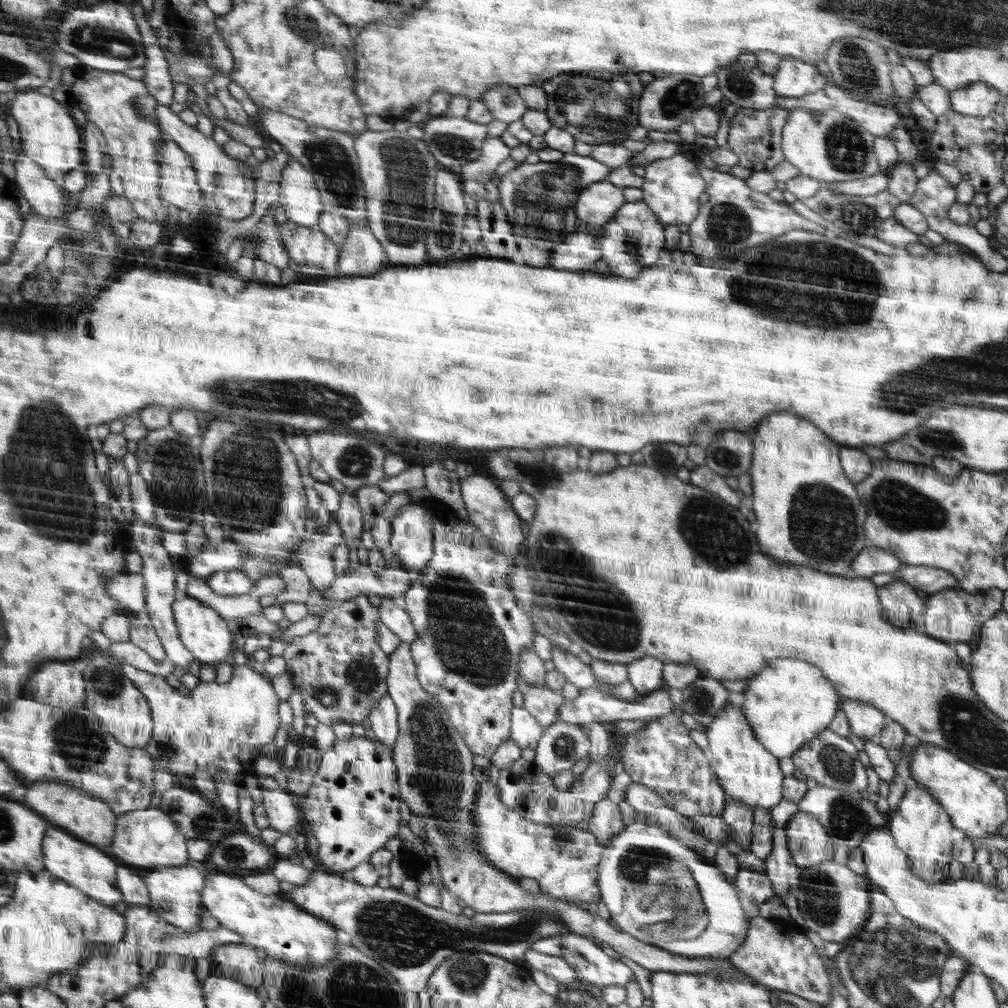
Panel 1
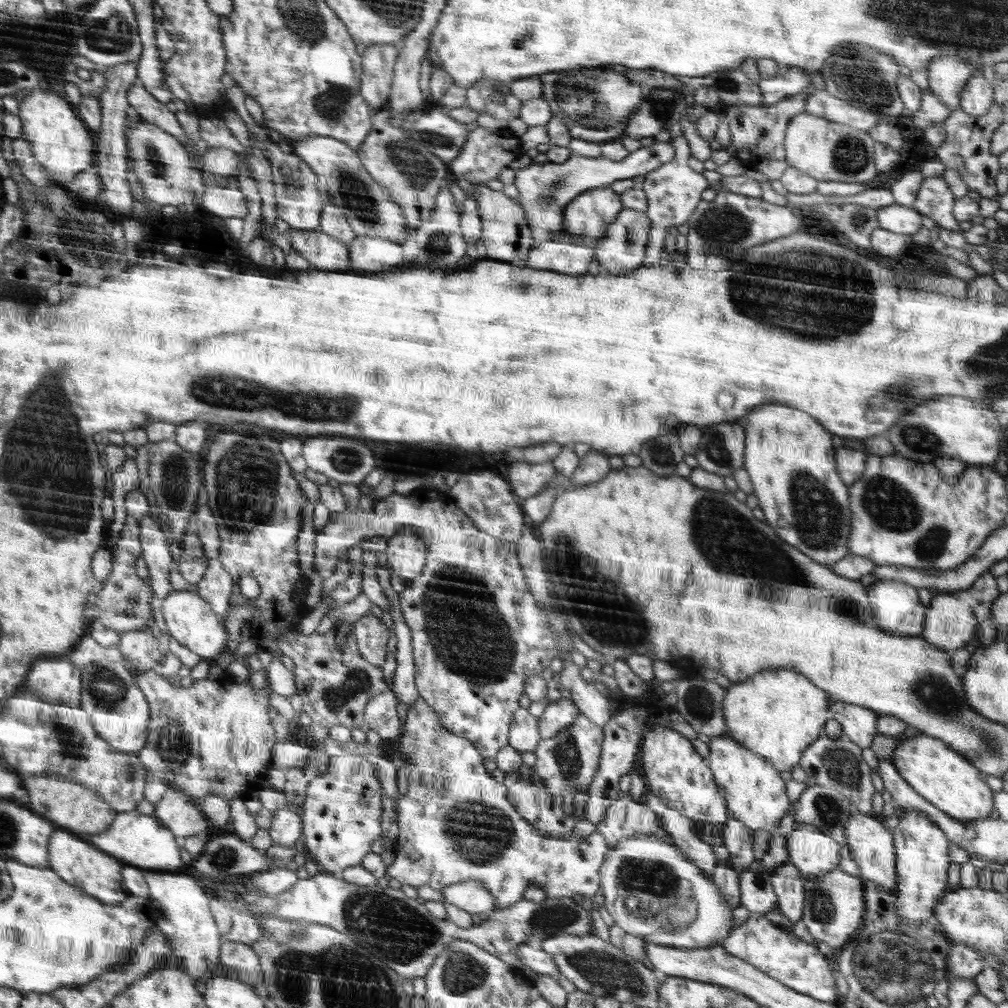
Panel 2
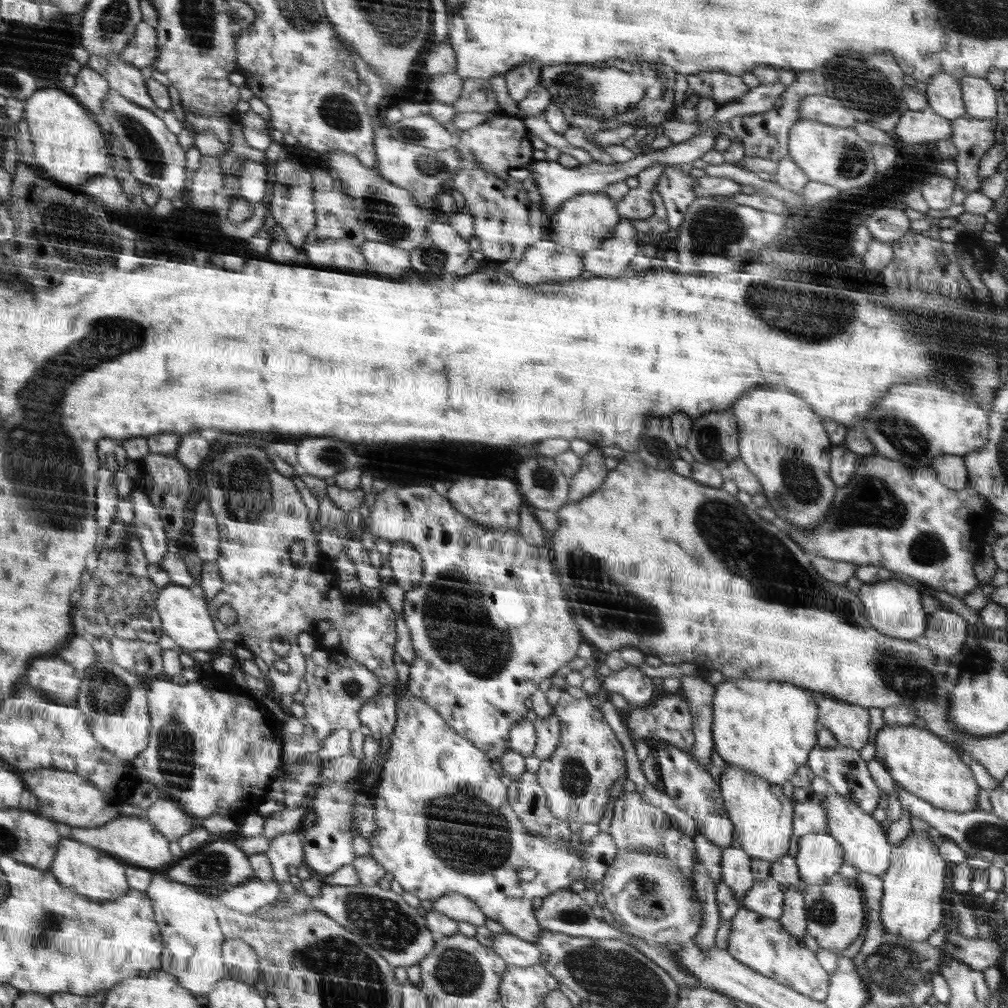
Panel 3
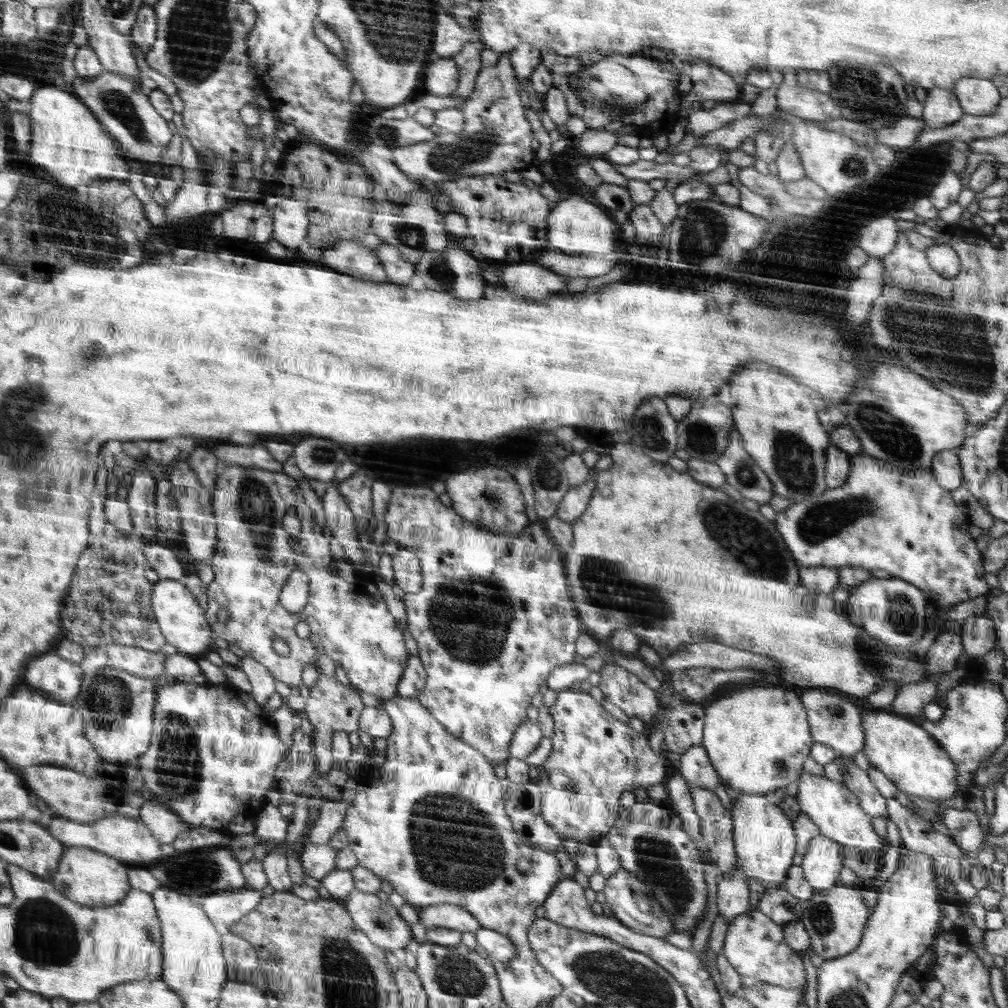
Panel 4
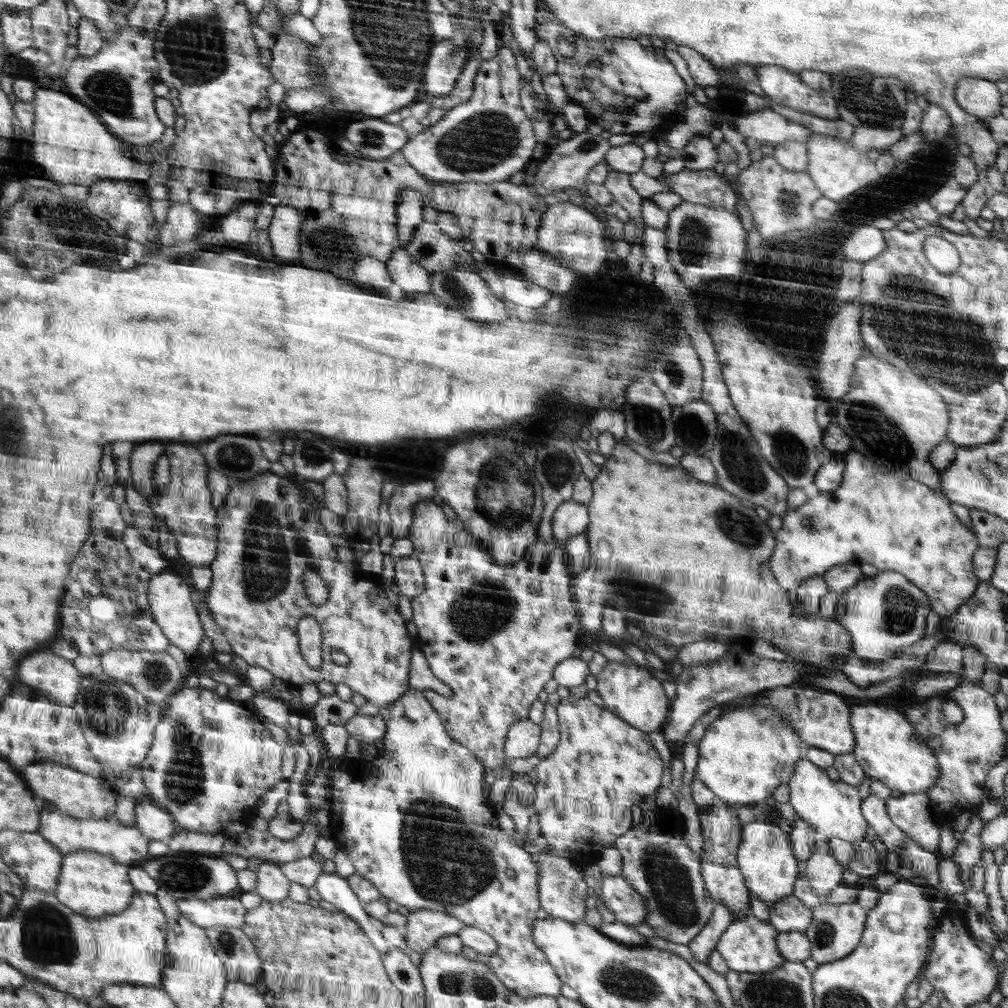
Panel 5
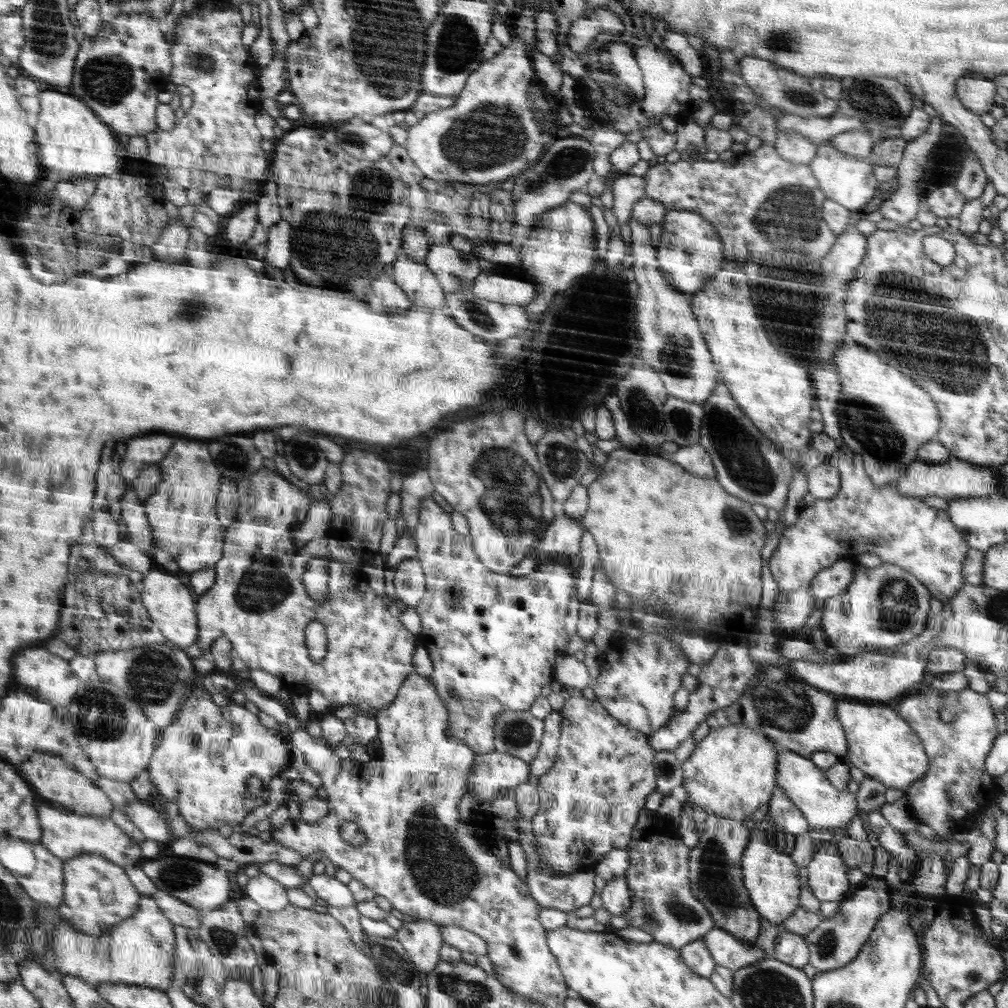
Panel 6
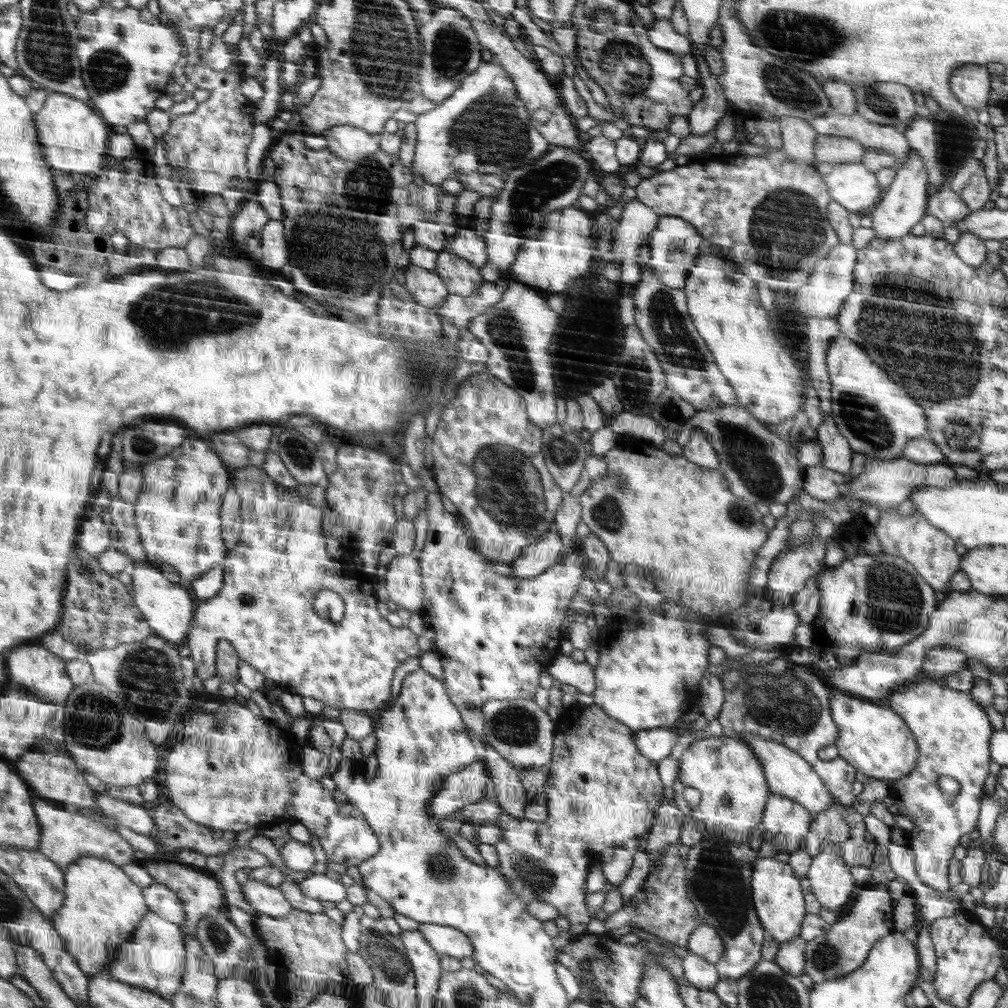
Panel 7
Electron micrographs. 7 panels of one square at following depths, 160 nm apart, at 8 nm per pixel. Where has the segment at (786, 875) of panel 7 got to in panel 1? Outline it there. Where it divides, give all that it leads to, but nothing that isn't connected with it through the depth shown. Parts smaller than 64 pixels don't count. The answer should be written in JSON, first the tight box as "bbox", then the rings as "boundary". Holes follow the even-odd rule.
{"bbox":[705,694,784,810],"boundary":[[[742,694],[731,695],[725,709],[718,712],[715,719],[707,726],[705,734],[709,742],[708,748],[710,748],[709,759],[714,772],[717,774],[718,782],[725,787],[726,794],[730,794],[736,800],[747,804],[752,810],[755,810],[758,806],[772,810],[772,807],[782,800],[782,776],[784,774],[778,766],[776,755],[772,754],[759,741],[753,728],[749,725],[743,711],[742,697],[744,697]]]}

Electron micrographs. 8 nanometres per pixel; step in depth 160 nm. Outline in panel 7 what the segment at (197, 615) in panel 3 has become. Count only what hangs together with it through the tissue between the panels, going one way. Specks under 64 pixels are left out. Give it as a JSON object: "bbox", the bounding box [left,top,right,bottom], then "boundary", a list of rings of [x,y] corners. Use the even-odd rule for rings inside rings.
{"bbox":[129,562,194,645],"boundary":[[[136,562],[134,564],[132,586],[129,587],[134,590],[134,604],[140,608],[140,612],[150,624],[153,634],[180,645],[180,640],[186,638],[190,624],[193,624],[194,600],[190,598],[188,590],[179,584],[172,584],[172,581],[166,578],[161,570],[147,562]]]}

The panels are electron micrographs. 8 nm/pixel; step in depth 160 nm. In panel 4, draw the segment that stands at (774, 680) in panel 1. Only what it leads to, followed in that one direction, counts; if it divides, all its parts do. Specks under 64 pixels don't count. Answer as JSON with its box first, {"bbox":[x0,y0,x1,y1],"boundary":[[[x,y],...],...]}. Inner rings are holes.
{"bbox":[701,683,812,794],"boundary":[[[766,683],[753,684],[716,699],[704,709],[705,723],[701,744],[706,749],[723,786],[728,785],[739,793],[766,794],[799,780],[798,772],[802,770],[804,760],[811,753],[812,738],[811,728],[808,728],[807,710],[798,691],[788,691]]]}

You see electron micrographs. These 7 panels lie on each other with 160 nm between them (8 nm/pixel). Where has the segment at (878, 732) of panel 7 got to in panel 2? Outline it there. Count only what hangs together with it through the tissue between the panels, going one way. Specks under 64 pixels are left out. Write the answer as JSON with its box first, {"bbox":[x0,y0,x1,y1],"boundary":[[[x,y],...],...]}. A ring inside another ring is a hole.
{"bbox":[890,734,995,821],"boundary":[[[926,734],[903,740],[890,761],[904,780],[930,804],[950,818],[974,821],[990,816],[995,808],[993,793],[985,775],[945,742]]]}

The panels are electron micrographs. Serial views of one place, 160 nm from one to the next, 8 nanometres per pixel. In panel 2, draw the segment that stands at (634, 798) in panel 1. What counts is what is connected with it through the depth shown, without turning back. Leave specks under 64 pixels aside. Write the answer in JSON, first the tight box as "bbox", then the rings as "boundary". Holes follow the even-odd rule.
{"bbox":[645,792,717,878],"boundary":[[[647,792],[645,805],[651,808],[661,820],[665,831],[671,836],[676,845],[690,859],[690,862],[702,870],[706,878],[713,878],[717,864],[713,846],[702,841],[695,833],[695,822],[682,816],[654,793]]]}

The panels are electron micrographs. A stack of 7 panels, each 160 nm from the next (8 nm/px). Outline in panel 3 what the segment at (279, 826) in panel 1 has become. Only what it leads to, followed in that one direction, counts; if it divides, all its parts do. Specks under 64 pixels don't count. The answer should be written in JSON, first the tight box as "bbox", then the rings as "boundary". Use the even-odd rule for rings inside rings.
{"bbox":[265,831,304,882],"boundary":[[[298,831],[284,832],[269,841],[265,851],[270,859],[274,880],[286,882],[291,878],[288,866],[304,865],[303,839]]]}

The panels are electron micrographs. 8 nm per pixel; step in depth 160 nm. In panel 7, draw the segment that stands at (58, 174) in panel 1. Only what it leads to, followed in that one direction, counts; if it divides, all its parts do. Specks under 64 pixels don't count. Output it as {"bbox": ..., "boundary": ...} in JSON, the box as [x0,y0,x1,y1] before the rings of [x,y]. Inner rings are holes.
{"bbox":[36,94,108,172],"boundary":[[[50,94],[36,113],[36,131],[46,162],[64,172],[96,172],[106,154],[108,126],[102,115],[84,101],[69,94]]]}

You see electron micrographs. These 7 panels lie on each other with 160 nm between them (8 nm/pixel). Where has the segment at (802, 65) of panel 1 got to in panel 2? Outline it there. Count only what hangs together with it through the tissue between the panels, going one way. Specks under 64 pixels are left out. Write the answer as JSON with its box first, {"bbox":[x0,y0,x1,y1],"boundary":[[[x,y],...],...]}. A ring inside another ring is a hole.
{"bbox":[760,65,811,105],"boundary":[[[785,65],[778,74],[760,79],[762,105],[773,105],[793,94],[804,92],[811,85],[811,77],[803,68]]]}

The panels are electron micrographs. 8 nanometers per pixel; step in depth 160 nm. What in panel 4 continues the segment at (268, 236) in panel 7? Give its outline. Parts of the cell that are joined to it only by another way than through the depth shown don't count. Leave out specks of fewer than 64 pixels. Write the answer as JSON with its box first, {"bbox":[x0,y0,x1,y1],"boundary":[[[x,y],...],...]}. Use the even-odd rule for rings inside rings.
{"bbox":[273,198,309,248],"boundary":[[[286,198],[280,202],[278,212],[273,212],[273,239],[286,248],[296,248],[308,234],[309,210],[305,202]]]}

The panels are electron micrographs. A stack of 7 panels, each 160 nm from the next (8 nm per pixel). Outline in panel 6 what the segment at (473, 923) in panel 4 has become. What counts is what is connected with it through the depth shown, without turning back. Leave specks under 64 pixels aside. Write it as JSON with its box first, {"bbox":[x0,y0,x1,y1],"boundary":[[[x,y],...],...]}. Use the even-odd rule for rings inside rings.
{"bbox":[394,919,444,975],"boundary":[[[407,919],[394,935],[417,969],[426,975],[434,970],[440,961],[442,926],[444,925],[433,920]]]}

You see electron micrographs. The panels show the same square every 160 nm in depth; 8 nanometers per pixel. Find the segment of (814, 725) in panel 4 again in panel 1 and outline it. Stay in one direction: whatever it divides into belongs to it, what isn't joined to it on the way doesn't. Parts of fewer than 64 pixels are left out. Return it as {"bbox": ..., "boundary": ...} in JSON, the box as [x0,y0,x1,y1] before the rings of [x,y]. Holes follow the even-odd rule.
{"bbox":[842,699,886,740],"boundary":[[[846,699],[842,703],[842,712],[847,716],[851,734],[862,740],[877,739],[886,726],[886,715],[874,705],[859,701],[858,699]]]}

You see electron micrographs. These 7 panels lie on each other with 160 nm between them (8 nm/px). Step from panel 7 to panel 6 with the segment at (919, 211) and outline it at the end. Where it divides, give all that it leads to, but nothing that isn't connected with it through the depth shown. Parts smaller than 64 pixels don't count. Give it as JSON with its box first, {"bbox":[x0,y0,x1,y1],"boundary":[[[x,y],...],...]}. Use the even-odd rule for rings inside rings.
{"bbox":[879,117,943,226],"boundary":[[[932,117],[928,128],[916,138],[911,141],[907,141],[905,146],[902,160],[897,167],[898,184],[896,190],[893,192],[889,199],[886,199],[881,205],[879,212],[884,215],[886,220],[894,220],[902,226],[907,226],[910,220],[916,218],[920,199],[918,195],[920,190],[918,189],[918,180],[922,178],[929,154],[934,146],[939,142],[940,134],[942,134],[943,120],[938,117]]]}

